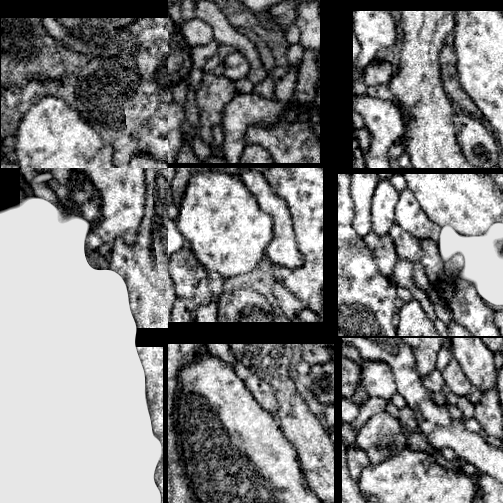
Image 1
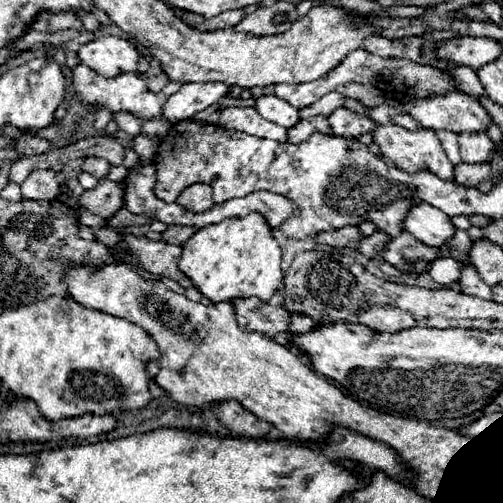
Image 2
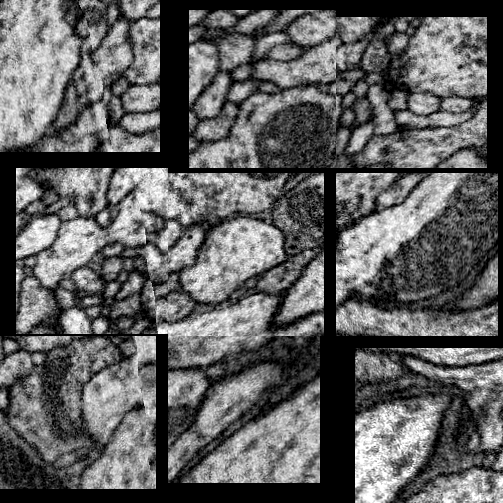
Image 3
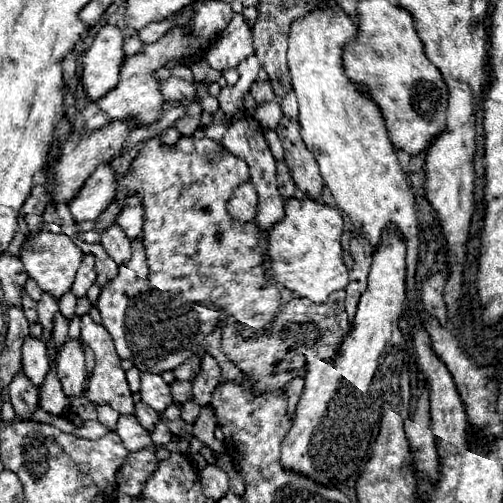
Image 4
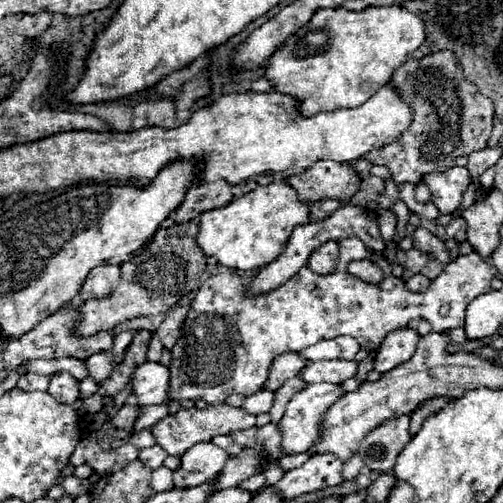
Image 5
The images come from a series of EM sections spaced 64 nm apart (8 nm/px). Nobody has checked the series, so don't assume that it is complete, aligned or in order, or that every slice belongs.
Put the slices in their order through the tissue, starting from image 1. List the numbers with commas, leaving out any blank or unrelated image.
1, 2, 5, 3, 4

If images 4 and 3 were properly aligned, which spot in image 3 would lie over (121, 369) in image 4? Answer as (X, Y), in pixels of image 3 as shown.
(324, 81)

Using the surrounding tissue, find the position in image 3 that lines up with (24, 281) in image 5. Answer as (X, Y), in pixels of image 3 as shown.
(476, 180)

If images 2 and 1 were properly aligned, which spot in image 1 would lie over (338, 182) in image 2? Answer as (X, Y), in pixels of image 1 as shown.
(350, 297)

